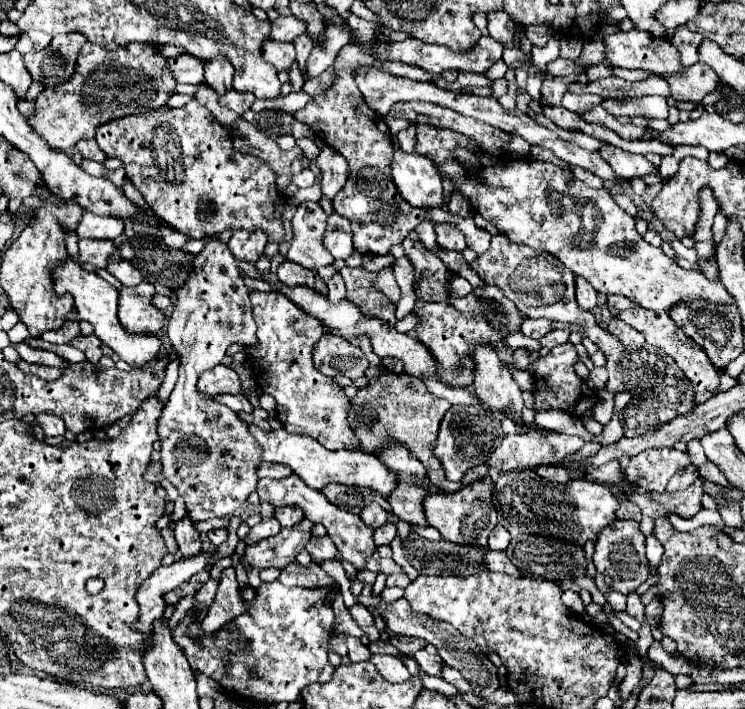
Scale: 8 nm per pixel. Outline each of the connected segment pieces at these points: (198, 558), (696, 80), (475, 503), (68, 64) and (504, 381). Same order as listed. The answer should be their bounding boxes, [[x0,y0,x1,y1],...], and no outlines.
[[132,550,216,634],[666,62,718,102],[424,478,498,546],[24,34,86,88],[474,346,522,414]]

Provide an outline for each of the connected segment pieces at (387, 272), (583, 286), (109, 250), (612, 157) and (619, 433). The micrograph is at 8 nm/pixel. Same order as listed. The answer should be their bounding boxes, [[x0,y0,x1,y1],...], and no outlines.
[[376,268,400,304],[576,278,598,310],[80,240,116,268],[600,142,658,178],[594,416,624,445]]

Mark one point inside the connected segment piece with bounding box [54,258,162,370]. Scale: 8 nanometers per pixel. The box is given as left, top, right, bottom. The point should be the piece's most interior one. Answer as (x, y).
(97, 302)

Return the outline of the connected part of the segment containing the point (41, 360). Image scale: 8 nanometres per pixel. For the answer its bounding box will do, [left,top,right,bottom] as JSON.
[14,342,68,368]

